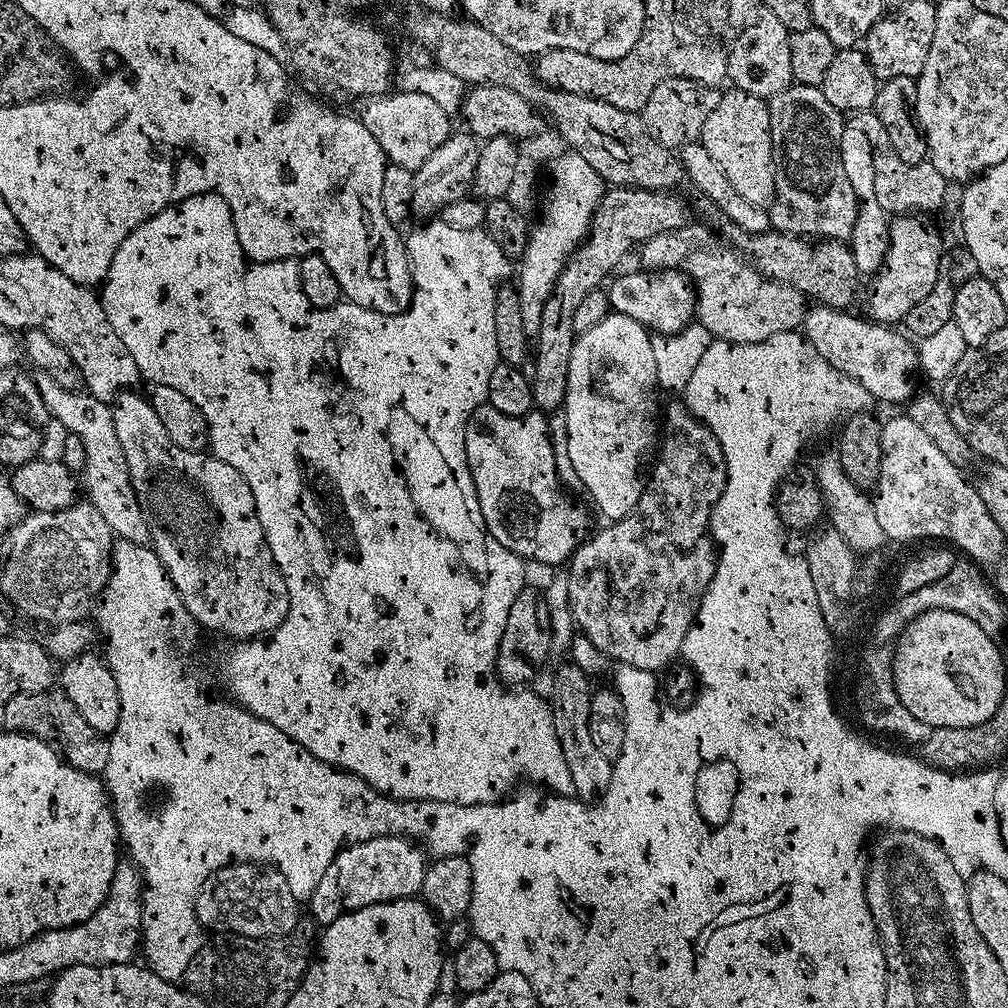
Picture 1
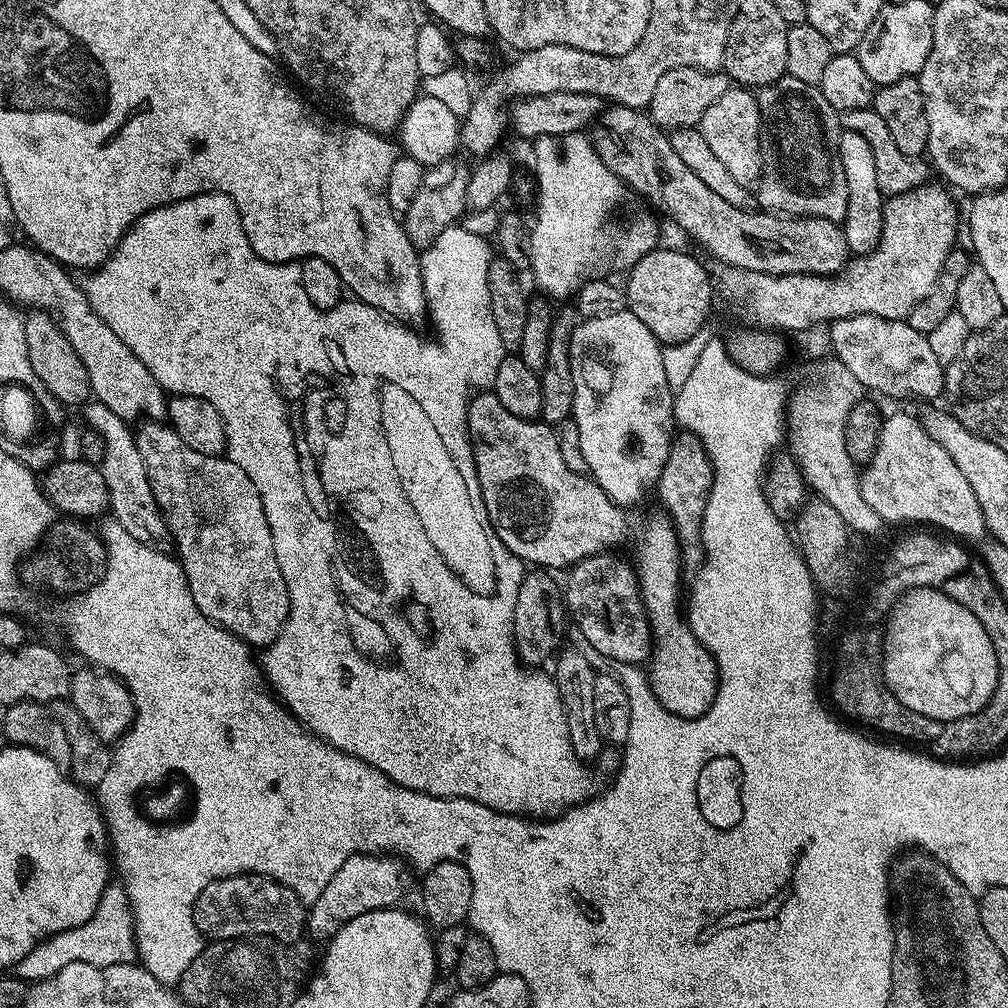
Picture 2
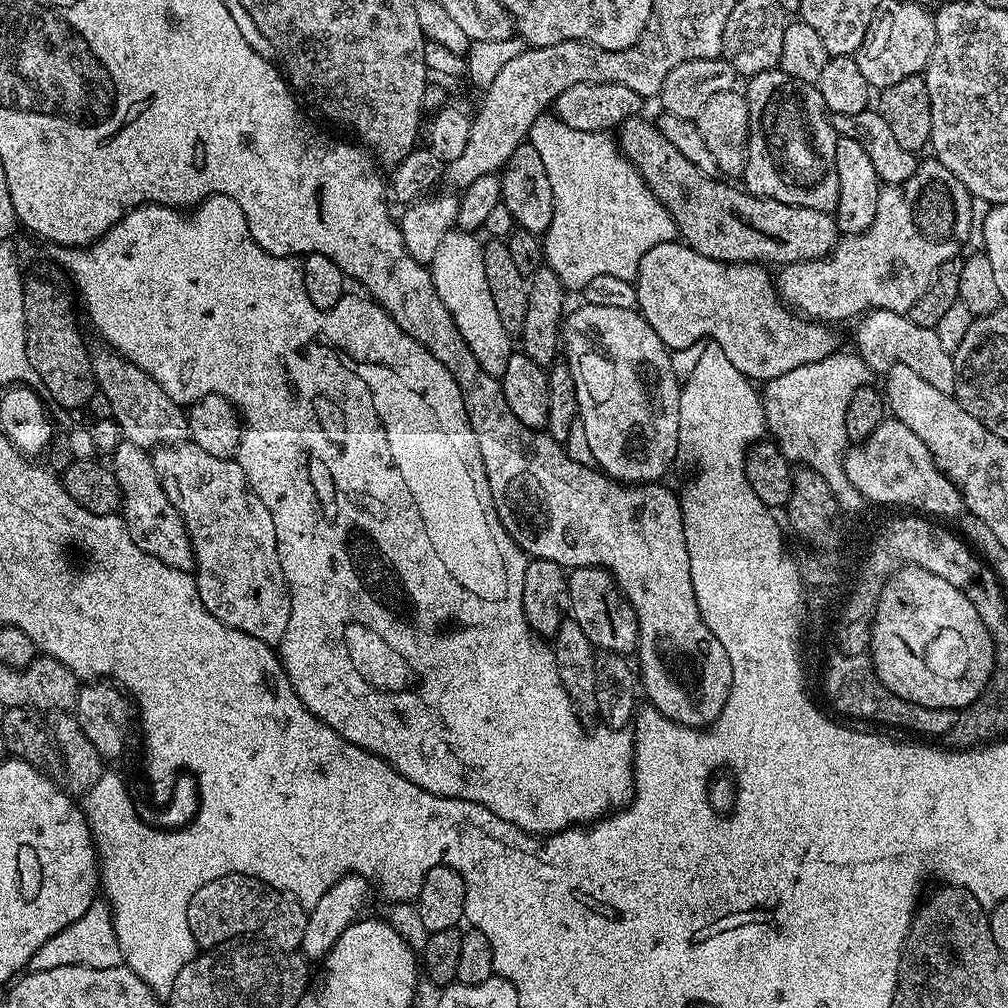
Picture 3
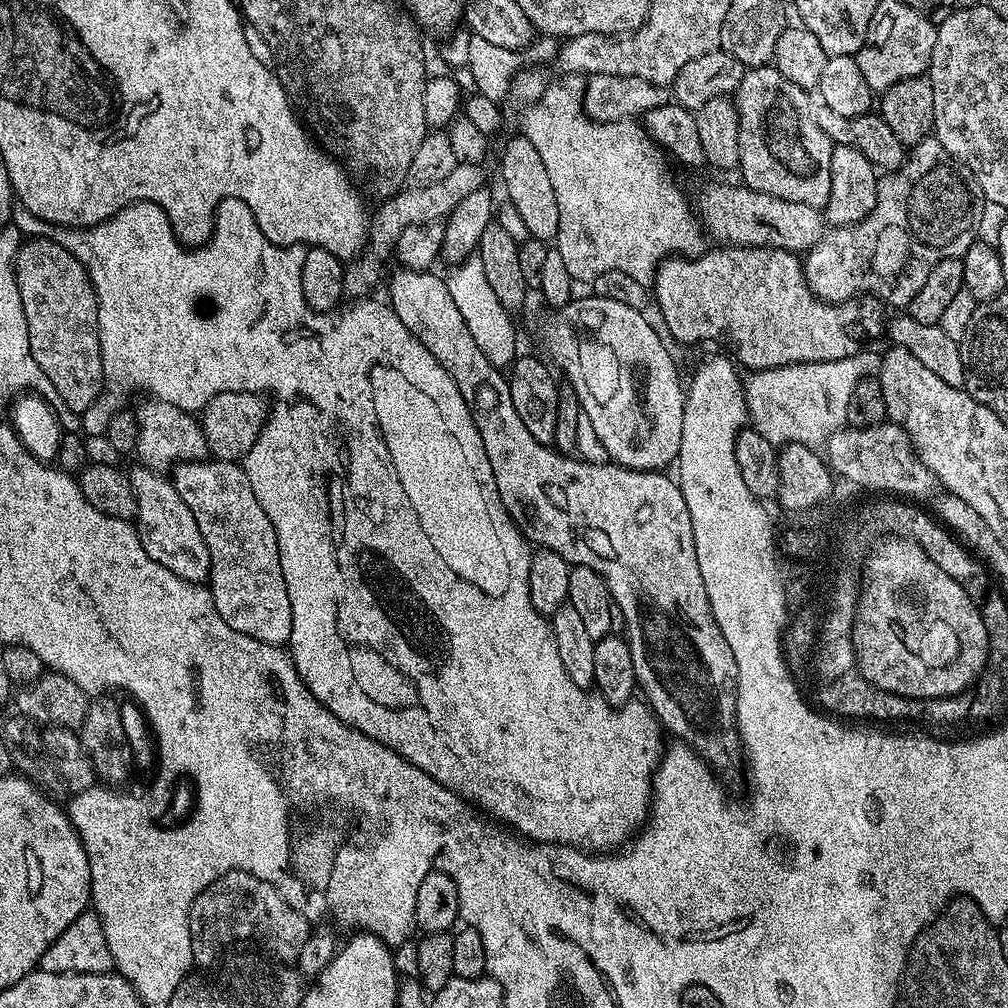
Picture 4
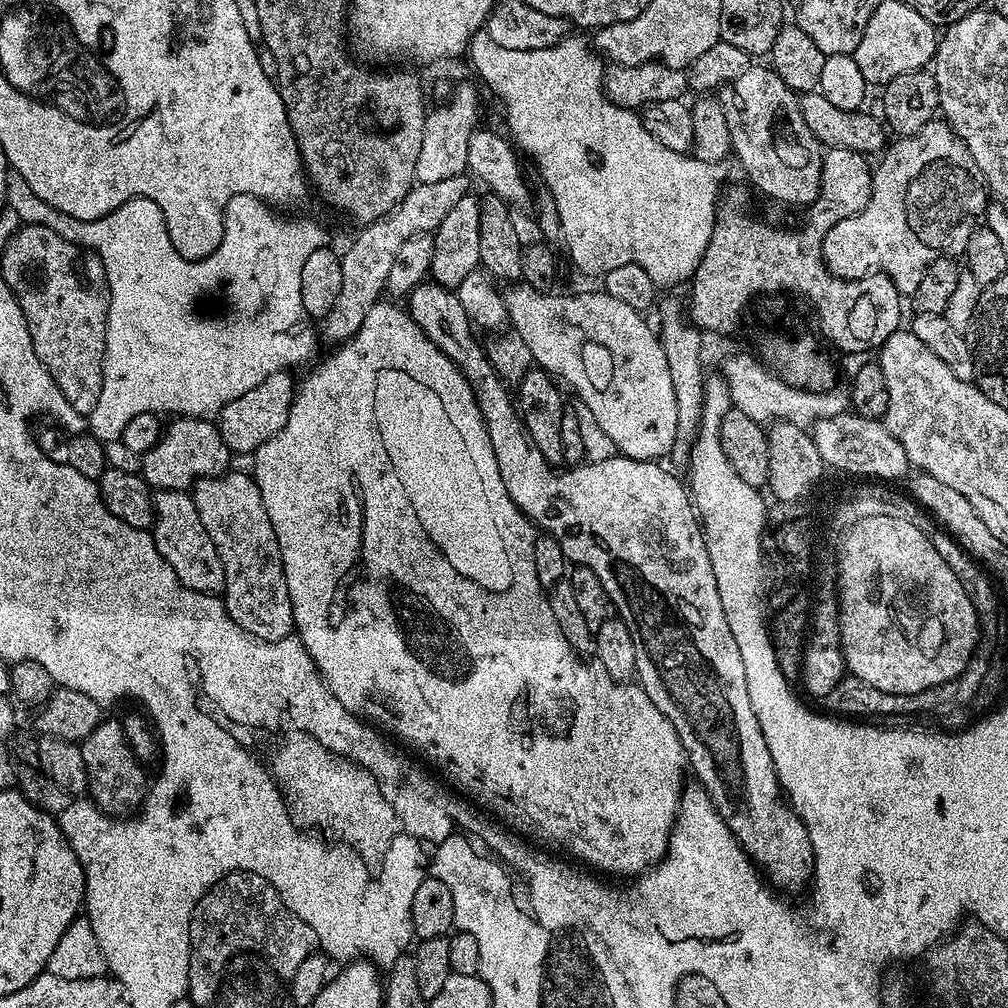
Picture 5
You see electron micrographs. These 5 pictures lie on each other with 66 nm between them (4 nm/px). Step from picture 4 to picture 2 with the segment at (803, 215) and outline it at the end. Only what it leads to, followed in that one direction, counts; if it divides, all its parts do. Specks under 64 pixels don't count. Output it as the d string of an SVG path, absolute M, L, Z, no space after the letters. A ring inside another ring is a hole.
M612 106L601 115L595 125L594 143L596 152L606 162L614 175L629 189L640 196L645 196L660 212L665 212L690 239L701 244L721 265L740 268L743 272L761 272L771 276L834 276L844 269L850 259L848 253L848 236L839 223L813 216L786 216L773 214L767 210L749 210L730 206L719 194L714 194L690 166L678 158L671 139L655 124L647 111L638 108Z

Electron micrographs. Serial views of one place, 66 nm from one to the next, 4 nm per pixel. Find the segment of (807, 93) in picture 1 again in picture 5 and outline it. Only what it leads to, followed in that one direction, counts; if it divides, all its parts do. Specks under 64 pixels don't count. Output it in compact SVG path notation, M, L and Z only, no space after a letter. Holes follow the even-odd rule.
M764 66L761 72L749 70L740 75L730 85L730 92L732 96L721 95L719 102L726 114L726 126L730 126L730 142L735 159L740 159L740 164L748 175L747 183L780 204L813 204L820 193L822 166L826 160L825 157L820 157L822 145L812 137L812 132L806 126L804 112L800 108L800 96L790 86L786 86L786 82L782 82L782 78L778 78L778 74L770 66Z

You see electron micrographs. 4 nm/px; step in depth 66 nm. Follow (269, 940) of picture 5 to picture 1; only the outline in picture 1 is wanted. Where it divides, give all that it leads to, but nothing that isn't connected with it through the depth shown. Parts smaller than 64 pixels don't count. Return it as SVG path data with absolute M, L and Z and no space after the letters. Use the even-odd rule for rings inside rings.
M259 862L227 864L210 874L196 892L196 923L212 934L284 936L300 923L300 908L280 871Z

